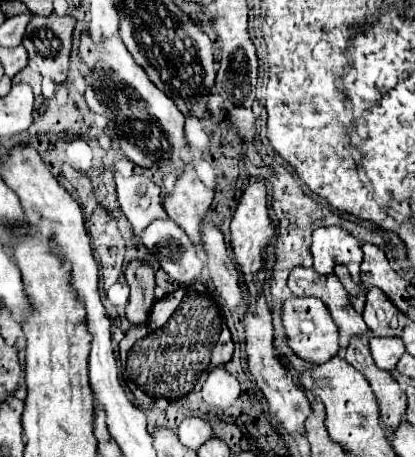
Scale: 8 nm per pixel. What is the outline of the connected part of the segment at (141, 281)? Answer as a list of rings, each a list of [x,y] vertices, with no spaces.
[[[132,260],[124,274],[130,286],[126,318],[132,324],[146,322],[154,304],[154,268],[144,260]]]

